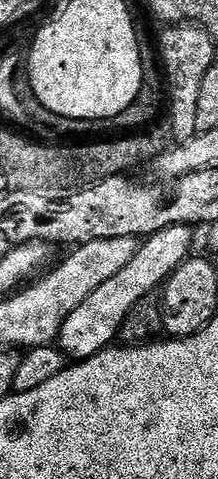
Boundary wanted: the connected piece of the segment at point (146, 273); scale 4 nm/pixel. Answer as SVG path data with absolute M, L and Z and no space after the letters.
M170 226L156 234L148 234L140 241L137 256L133 256L133 260L129 260L129 264L125 264L125 268L121 268L121 272L117 272L117 276L105 280L105 284L101 284L101 288L97 288L97 292L89 292L85 304L73 308L73 312L69 312L69 316L65 316L65 324L61 324L57 345L68 359L82 360L97 356L119 338L119 329L123 327L125 316L129 316L133 304L137 304L137 300L148 298L150 294L156 293L170 278L173 271L182 262L186 262L188 258L192 257L191 245L194 244L195 238L191 234L194 233L190 226Z

